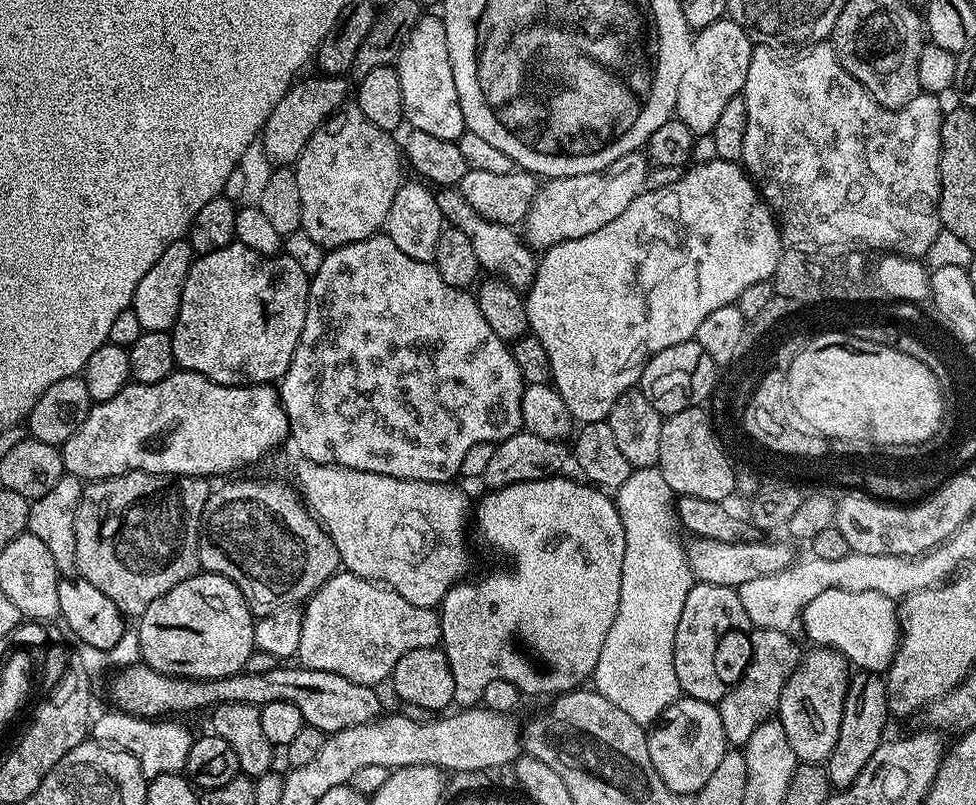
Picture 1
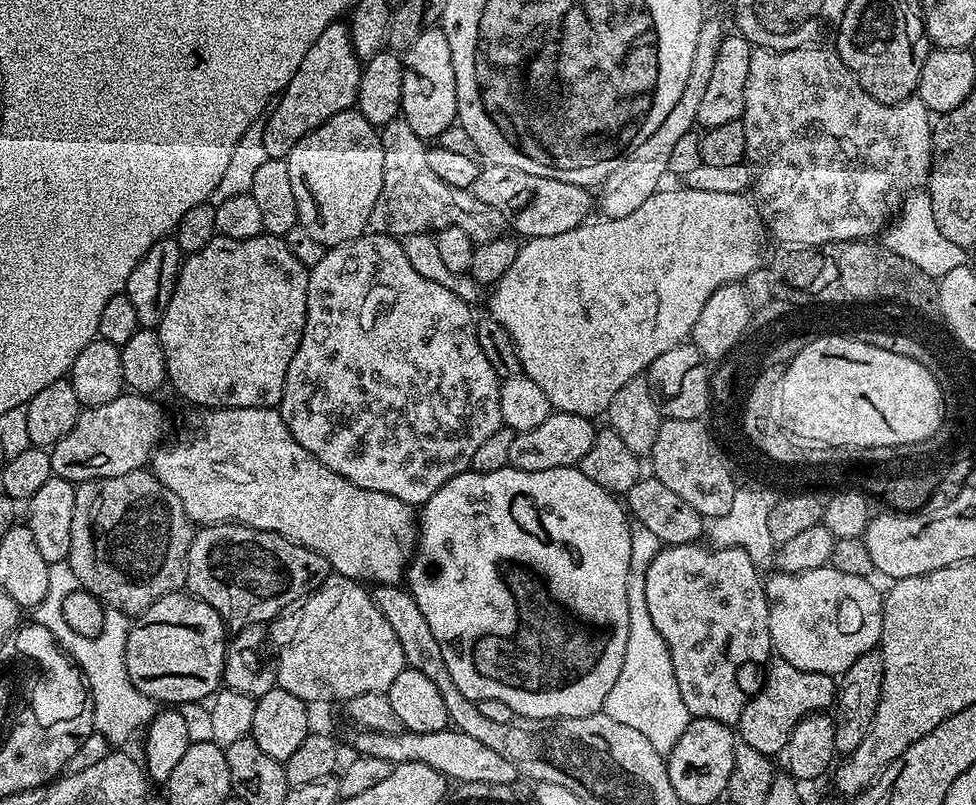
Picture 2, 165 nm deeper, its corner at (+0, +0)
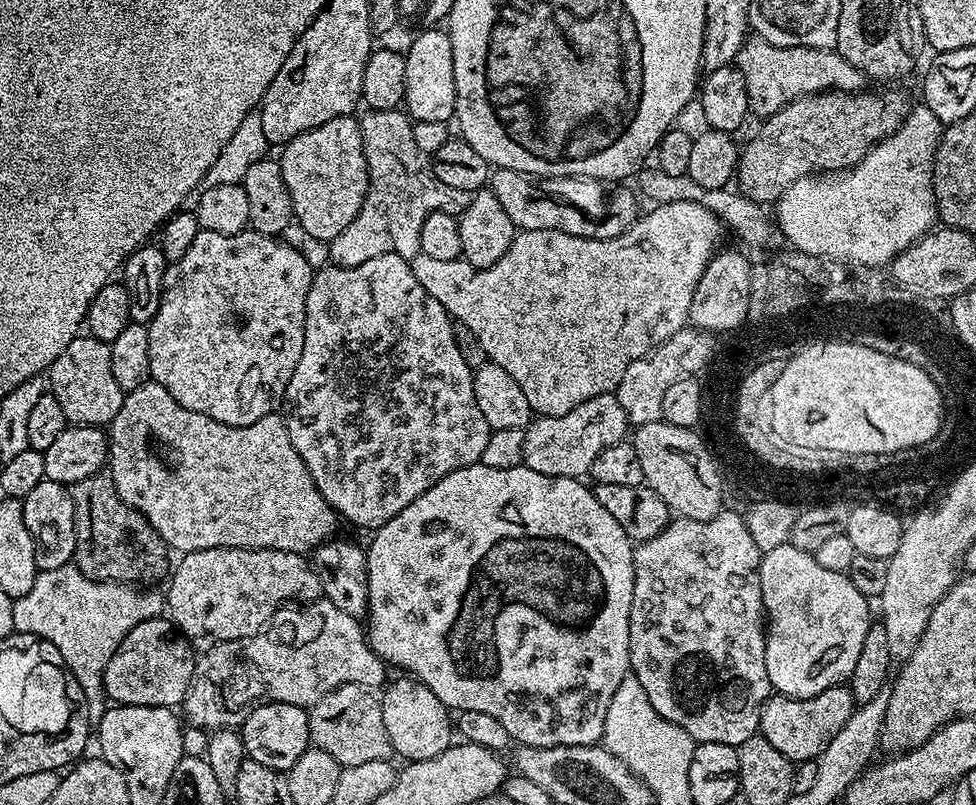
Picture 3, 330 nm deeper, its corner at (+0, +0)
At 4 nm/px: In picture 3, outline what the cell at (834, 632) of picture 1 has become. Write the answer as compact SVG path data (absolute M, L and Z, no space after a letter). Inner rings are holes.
M789 542L761 555L760 585L766 609L766 668L773 689L784 696L810 698L826 688L843 685L852 675L870 627L869 601L851 578L843 572L826 570L815 555L798 550Z

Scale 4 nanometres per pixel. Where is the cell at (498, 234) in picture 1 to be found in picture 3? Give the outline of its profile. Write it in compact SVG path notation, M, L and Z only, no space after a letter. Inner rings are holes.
M391 108L390 110L365 111L365 116L359 117L362 130L362 146L368 167L368 189L362 202L362 210L358 210L358 218L338 234L338 238L330 241L331 263L340 264L344 268L358 266L378 254L393 252L406 261L412 261L419 256L419 232L428 215L435 212L445 212L455 218L466 210L470 194L466 190L454 190L454 186L446 186L446 182L438 182L430 163L430 156L418 148L414 142L413 121L407 111Z

